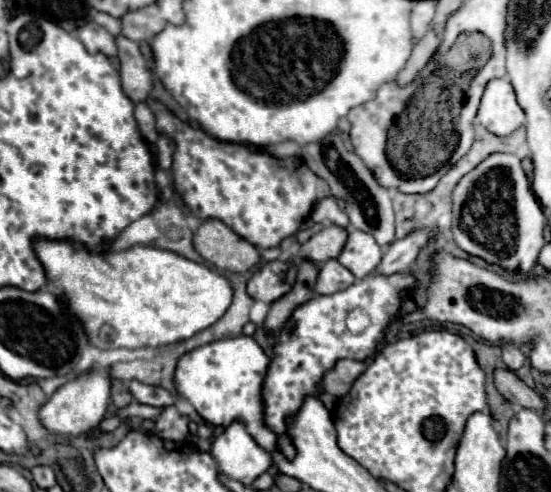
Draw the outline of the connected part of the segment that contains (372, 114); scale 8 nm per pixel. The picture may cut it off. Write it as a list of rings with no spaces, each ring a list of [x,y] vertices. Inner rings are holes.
[[[385,82],[379,86],[377,96],[361,106],[355,106],[349,114],[347,120],[351,122],[351,142],[355,148],[355,154],[359,158],[363,158],[365,166],[373,172],[373,176],[377,178],[377,182],[383,188],[395,188],[401,190],[405,194],[425,194],[431,192],[435,188],[435,184],[431,184],[431,178],[419,178],[419,180],[405,180],[401,178],[401,174],[397,174],[385,156],[385,142],[387,142],[387,128],[389,122],[393,122],[393,114],[397,114],[397,110],[401,110],[401,106],[405,106],[405,98],[409,98],[409,94],[413,94],[413,86],[405,86],[405,90],[401,90],[401,86],[397,86],[397,82]],[[397,94],[401,94],[401,98],[397,98]]]

